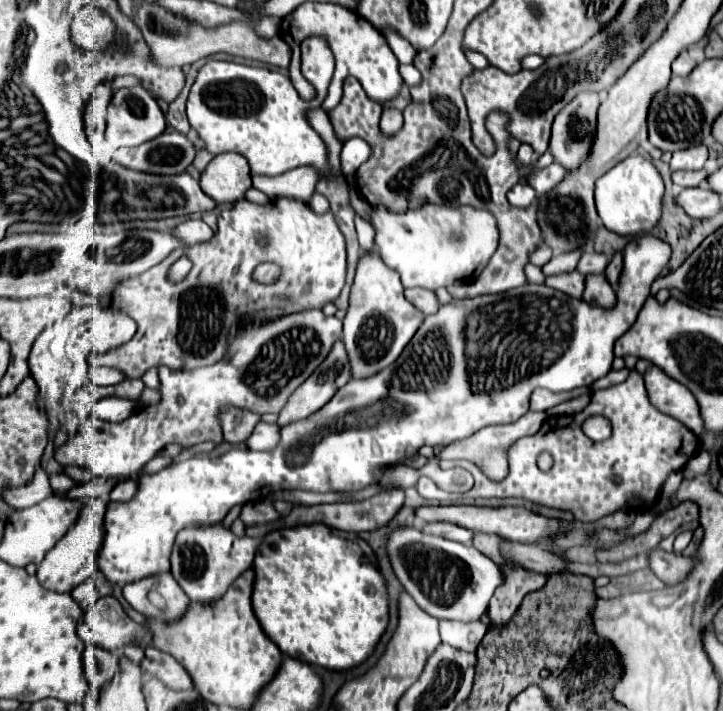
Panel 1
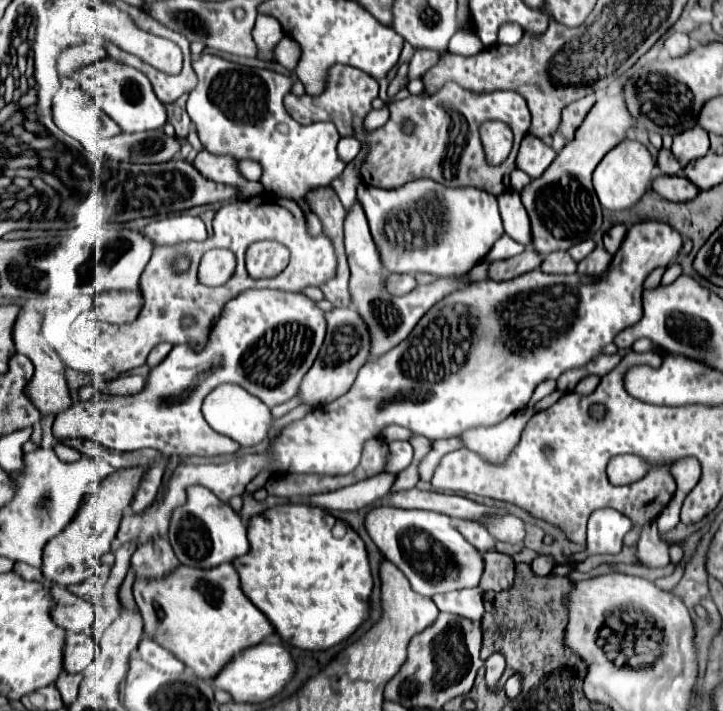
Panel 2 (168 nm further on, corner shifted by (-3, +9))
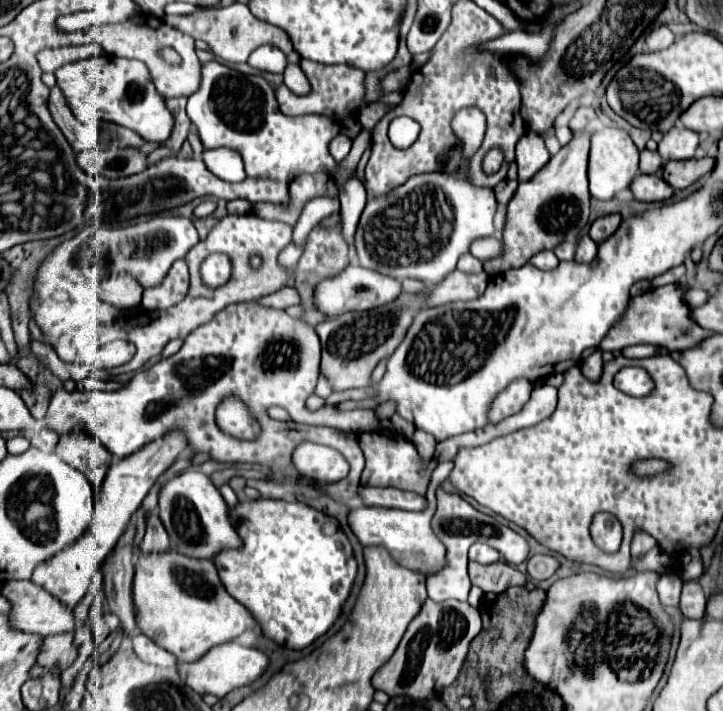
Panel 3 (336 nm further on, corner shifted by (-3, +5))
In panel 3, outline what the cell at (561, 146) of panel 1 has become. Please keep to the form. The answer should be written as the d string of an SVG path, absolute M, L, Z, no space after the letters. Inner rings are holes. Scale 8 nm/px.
M579 107L579 109L575 111L575 115L571 117L571 121L569 121L569 127L571 127L573 131L581 131L593 117L595 117L595 111L593 111L591 107Z

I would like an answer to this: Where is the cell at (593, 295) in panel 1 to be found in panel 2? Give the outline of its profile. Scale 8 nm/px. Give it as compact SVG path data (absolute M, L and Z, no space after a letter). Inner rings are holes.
M601 243L597 245L597 249L593 251L593 255L589 255L587 259L583 259L577 267L579 275L589 275L589 277L601 277L611 263L611 255L601 247Z

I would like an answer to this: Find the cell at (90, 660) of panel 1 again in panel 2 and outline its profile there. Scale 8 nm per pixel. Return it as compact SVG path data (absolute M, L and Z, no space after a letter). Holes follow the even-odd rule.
M69 633L65 641L65 671L67 673L83 673L87 665L95 659L97 645L93 637L85 633Z

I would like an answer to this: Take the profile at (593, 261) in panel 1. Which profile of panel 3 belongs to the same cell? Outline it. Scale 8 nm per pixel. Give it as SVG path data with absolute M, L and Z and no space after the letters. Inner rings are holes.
M561 243L561 247L555 247L553 253L557 255L557 259L573 259L575 257L575 243Z

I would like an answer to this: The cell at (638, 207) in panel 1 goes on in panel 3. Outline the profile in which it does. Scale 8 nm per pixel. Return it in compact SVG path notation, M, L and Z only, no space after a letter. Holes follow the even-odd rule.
M603 127L591 133L589 149L589 193L595 199L607 201L621 189L627 189L639 175L639 149L631 141L629 133L615 127Z

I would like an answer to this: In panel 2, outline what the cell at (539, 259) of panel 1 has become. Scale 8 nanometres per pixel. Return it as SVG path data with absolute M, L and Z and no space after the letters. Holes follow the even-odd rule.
M507 191L505 195L499 195L499 213L505 225L505 233L513 237L517 243L531 247L533 235L531 235L531 223L529 215L525 213L525 207L519 199L517 191Z

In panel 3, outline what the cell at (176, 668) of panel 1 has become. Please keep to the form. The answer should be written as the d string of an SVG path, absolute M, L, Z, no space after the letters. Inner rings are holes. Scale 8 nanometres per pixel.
M143 633L131 635L131 645L133 645L133 651L137 653L137 657L145 663L159 665L159 667L175 667L177 665L177 659L169 651L165 651L163 647L153 643L153 639L149 639Z

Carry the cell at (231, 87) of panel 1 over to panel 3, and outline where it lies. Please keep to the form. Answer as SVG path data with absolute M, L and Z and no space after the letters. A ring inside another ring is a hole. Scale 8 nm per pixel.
M217 61L205 63L201 87L197 89L197 93L193 93L189 97L187 115L193 121L193 125L197 127L205 149L229 147L243 155L247 177L269 177L269 179L289 183L297 175L319 173L319 171L331 173L337 167L335 159L329 155L329 141L335 137L335 129L339 133L339 125L335 127L335 121L325 115L310 114L297 117L283 115L279 111L279 105L277 105L271 85L259 75L243 75L243 73L229 69Z

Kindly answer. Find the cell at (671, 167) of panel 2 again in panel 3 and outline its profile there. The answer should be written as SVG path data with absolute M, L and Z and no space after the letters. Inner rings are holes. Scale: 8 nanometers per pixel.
M641 149L641 151L639 151L639 165L641 165L641 173L649 173L649 175L661 175L663 159L659 157L659 153L657 153L657 151Z

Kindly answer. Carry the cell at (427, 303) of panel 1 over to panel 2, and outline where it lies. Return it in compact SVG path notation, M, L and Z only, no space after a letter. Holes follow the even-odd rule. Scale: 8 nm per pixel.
M391 273L387 277L387 289L389 293L393 295L403 295L403 293L409 293L417 287L417 281L413 275L399 275L399 273Z

